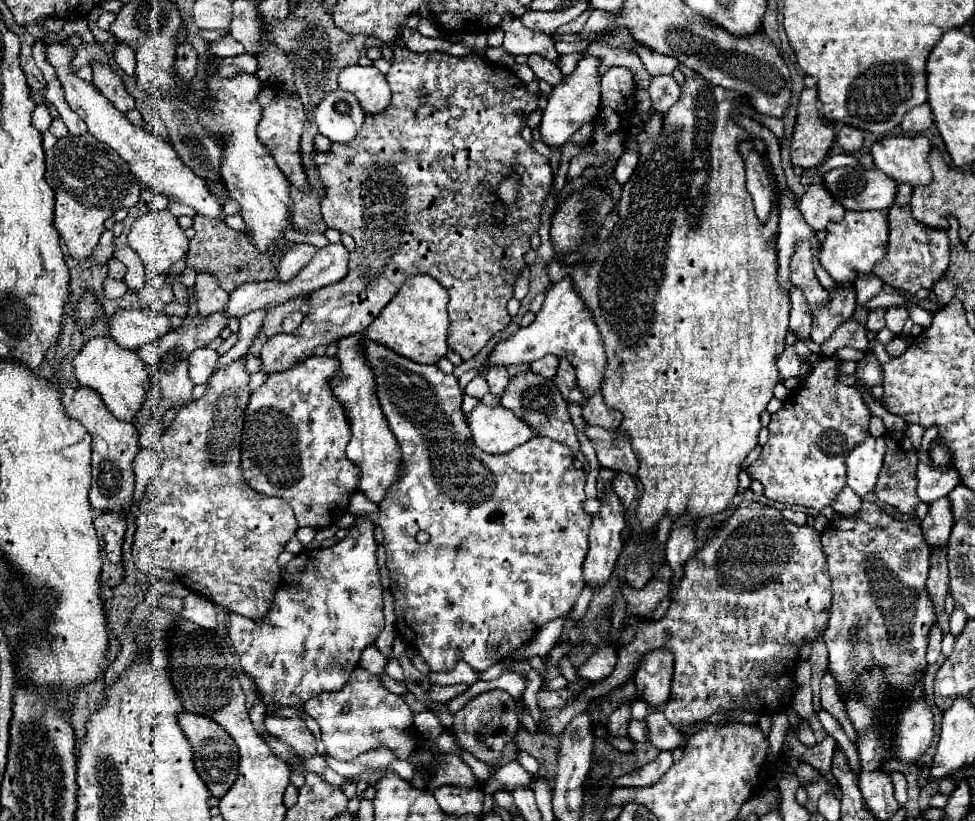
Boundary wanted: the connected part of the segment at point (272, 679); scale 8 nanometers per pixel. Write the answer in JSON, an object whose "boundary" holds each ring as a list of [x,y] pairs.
{"boundary":[[[356,517],[354,527],[340,543],[326,549],[306,551],[304,571],[302,553],[286,565],[270,613],[264,619],[252,621],[236,613],[228,613],[226,617],[226,633],[240,657],[240,669],[256,685],[260,699],[270,709],[302,707],[308,699],[324,691],[340,691],[352,671],[360,665],[362,651],[376,641],[382,629],[382,583],[376,565],[374,525],[364,517]]]}

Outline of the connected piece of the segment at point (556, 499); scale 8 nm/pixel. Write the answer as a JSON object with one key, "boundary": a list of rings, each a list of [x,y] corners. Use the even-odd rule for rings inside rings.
{"boundary":[[[364,341],[364,351],[366,351],[366,359],[370,367],[376,373],[376,389],[378,389],[382,411],[402,449],[400,481],[396,483],[394,489],[390,489],[390,495],[378,505],[380,507],[380,529],[384,533],[384,547],[386,547],[386,569],[392,575],[390,591],[394,595],[394,607],[396,607],[396,631],[406,641],[406,645],[420,651],[420,655],[424,657],[424,661],[428,663],[432,671],[450,671],[456,667],[458,661],[466,661],[474,671],[486,671],[498,661],[508,659],[508,655],[512,655],[516,649],[528,645],[548,621],[568,615],[578,595],[582,593],[586,585],[582,577],[582,563],[588,551],[588,531],[590,531],[590,519],[592,519],[592,515],[584,513],[584,507],[582,507],[582,503],[586,501],[586,495],[584,495],[586,473],[582,469],[572,467],[574,457],[566,445],[552,441],[548,437],[534,437],[530,439],[530,443],[524,443],[504,455],[484,453],[472,441],[472,433],[466,423],[466,415],[462,411],[464,393],[458,387],[458,379],[454,375],[444,375],[436,365],[422,365],[410,359],[402,359],[400,355],[394,355],[394,351],[386,351],[386,347],[378,347],[376,343],[370,343],[370,341]],[[420,531],[426,531],[430,535],[428,543],[416,541],[416,535]]]}

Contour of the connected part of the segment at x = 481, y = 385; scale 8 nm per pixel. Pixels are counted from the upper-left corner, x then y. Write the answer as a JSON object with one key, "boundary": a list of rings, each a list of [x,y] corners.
{"boundary":[[[478,375],[476,379],[472,379],[472,381],[466,385],[464,393],[466,393],[466,395],[470,395],[470,397],[476,397],[476,399],[482,399],[482,397],[488,393],[488,387],[486,387],[486,379]]]}

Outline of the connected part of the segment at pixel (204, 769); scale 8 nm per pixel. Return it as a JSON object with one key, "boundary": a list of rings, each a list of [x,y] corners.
{"boundary":[[[184,711],[182,715],[178,715],[178,723],[192,745],[194,763],[196,763],[196,771],[198,771],[200,779],[206,783],[210,793],[220,799],[222,795],[226,795],[226,791],[234,785],[234,779],[238,777],[238,747],[236,747],[234,739],[230,735],[226,735],[226,731],[222,727],[218,727],[218,723],[214,723],[208,717],[196,715],[196,713]]]}

